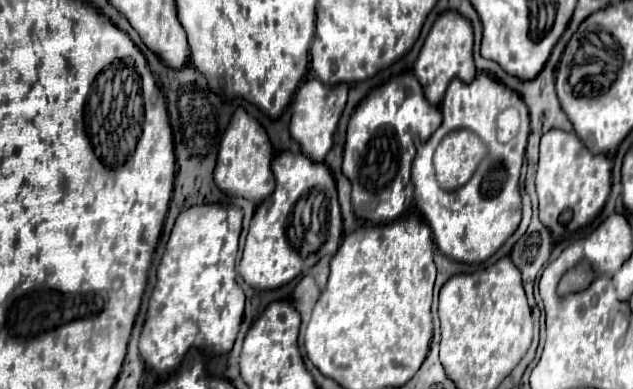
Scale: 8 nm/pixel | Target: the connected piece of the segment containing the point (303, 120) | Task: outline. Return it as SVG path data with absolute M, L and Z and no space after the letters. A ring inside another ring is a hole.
M312 78L298 88L292 104L290 136L300 144L304 156L312 158L314 162L324 162L328 150L332 148L332 136L336 132L340 114L346 106L346 98L348 98L348 84L324 86L318 78Z

